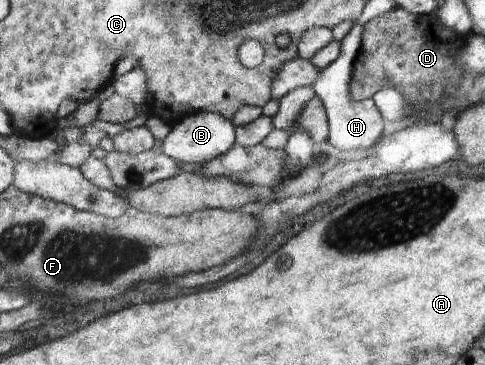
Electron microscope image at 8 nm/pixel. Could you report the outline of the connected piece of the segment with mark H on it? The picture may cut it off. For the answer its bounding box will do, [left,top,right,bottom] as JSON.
[310,21,383,152]

